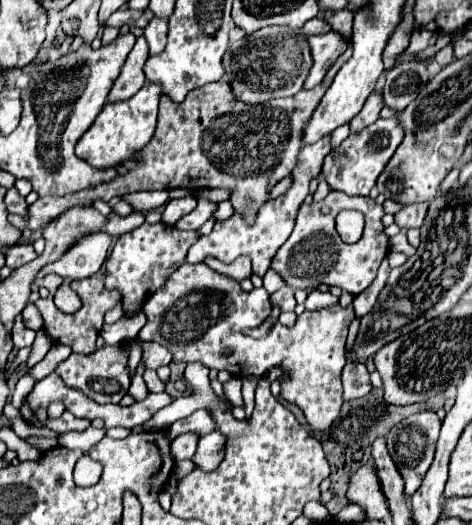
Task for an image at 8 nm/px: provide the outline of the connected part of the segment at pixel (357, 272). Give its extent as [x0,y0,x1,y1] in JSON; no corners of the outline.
[271,191,389,295]

